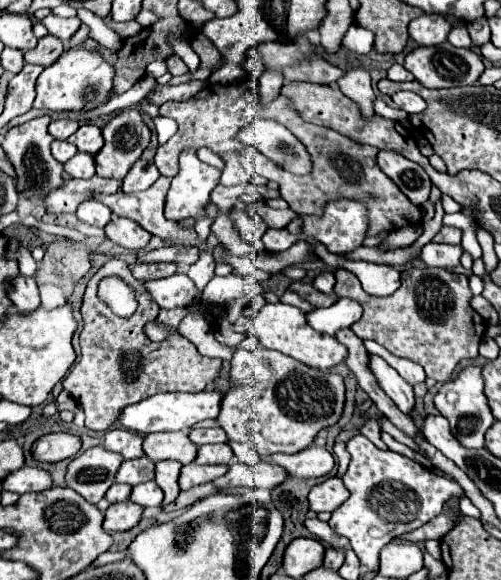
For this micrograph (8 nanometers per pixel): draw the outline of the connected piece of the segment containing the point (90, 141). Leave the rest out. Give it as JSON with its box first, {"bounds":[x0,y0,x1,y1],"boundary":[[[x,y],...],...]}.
{"bounds":[69,124,103,154],"boundary":[[[81,124],[75,134],[69,136],[69,140],[87,154],[97,154],[103,148],[103,136],[101,128],[95,124]]]}

